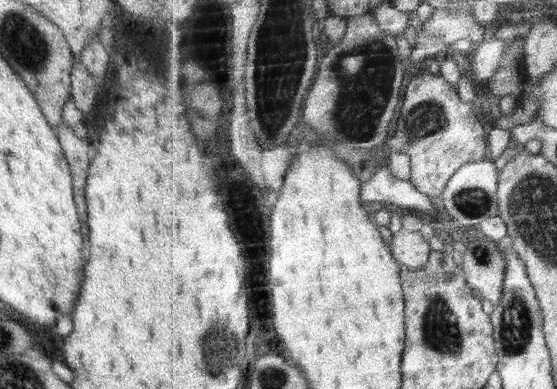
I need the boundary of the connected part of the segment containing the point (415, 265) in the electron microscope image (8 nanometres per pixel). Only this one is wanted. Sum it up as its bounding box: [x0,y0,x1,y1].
[391,227,431,270]

